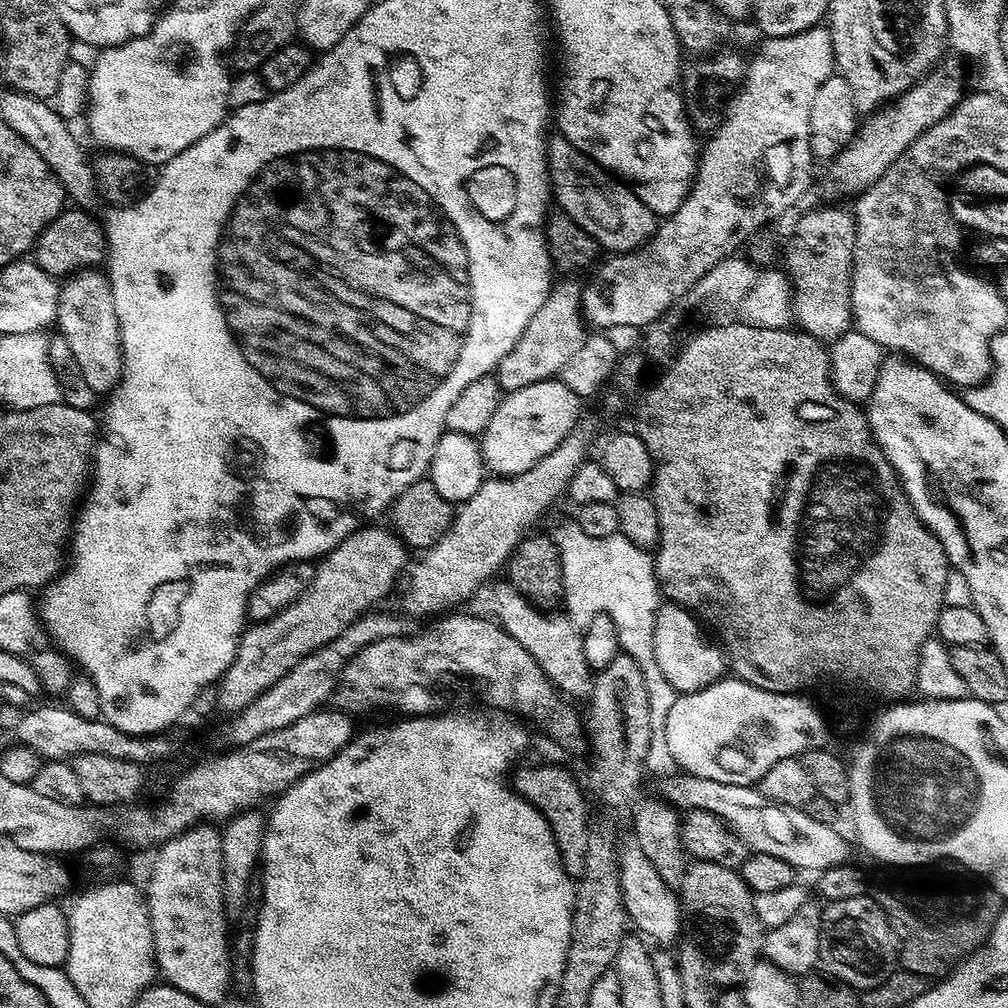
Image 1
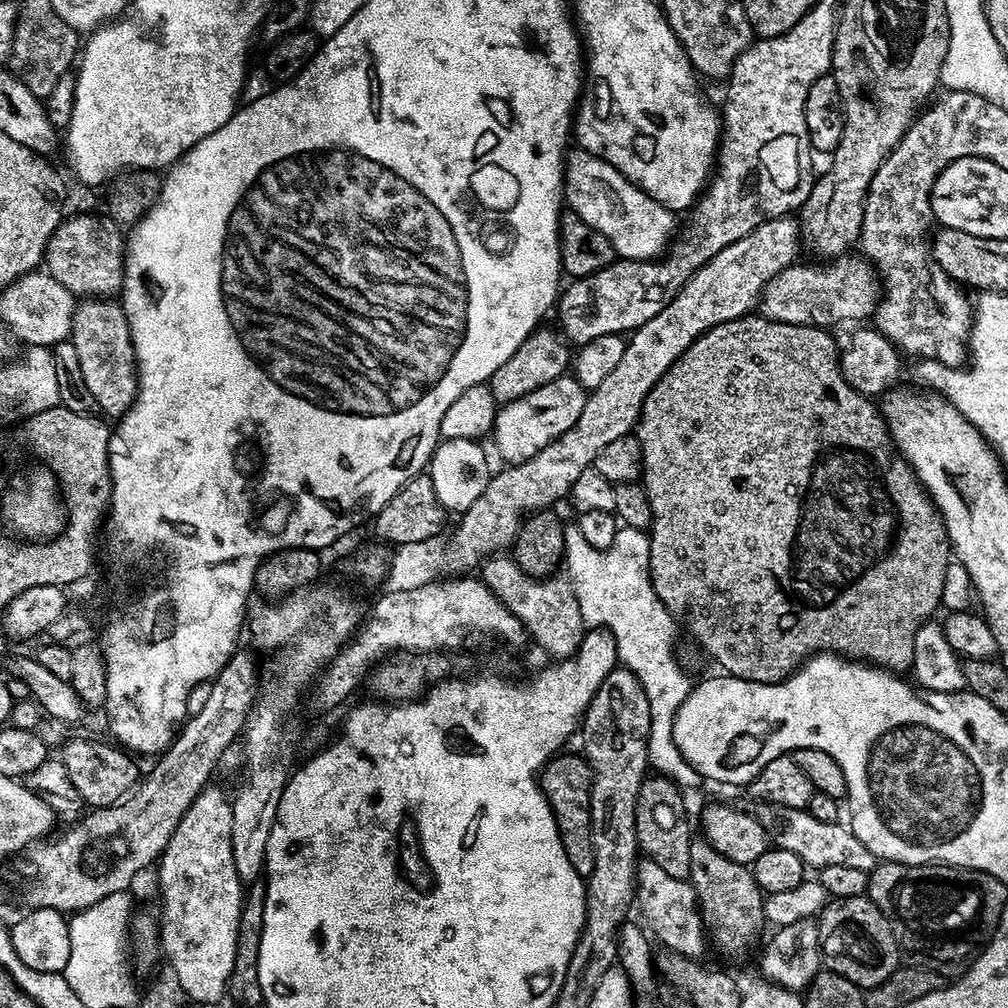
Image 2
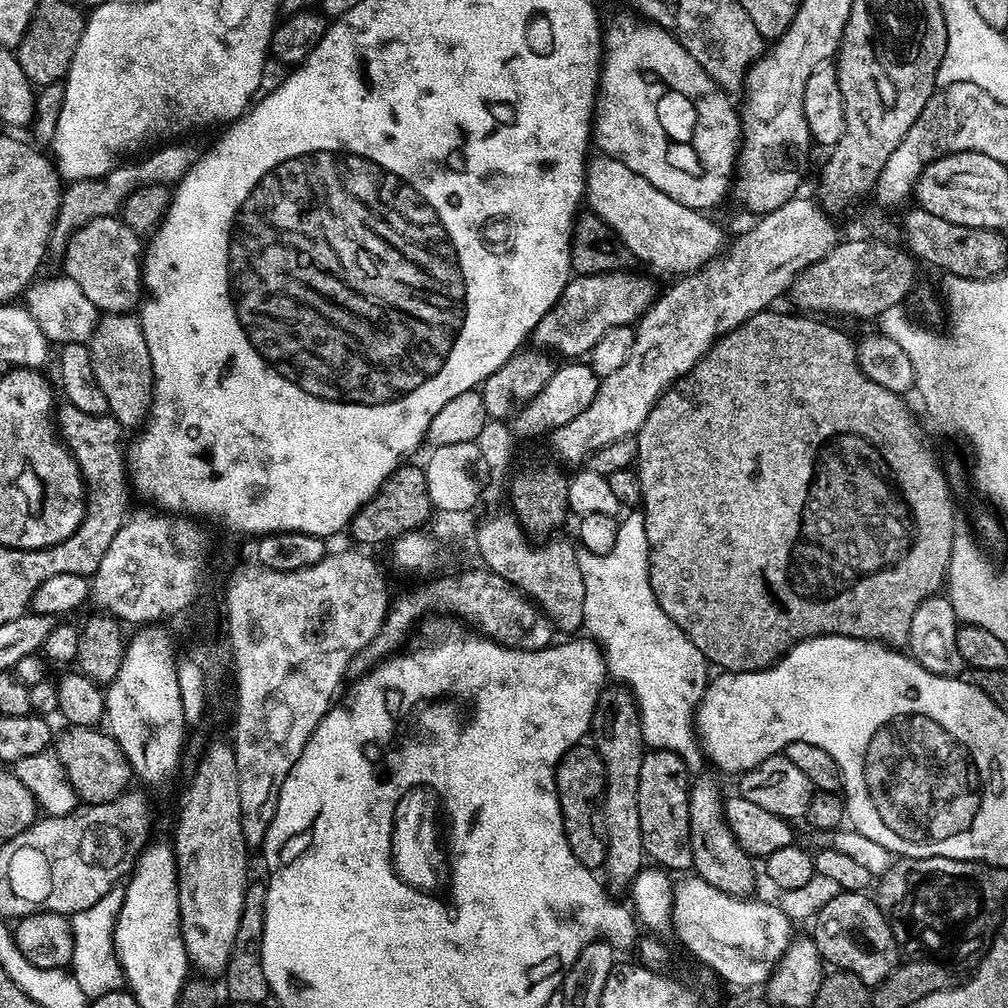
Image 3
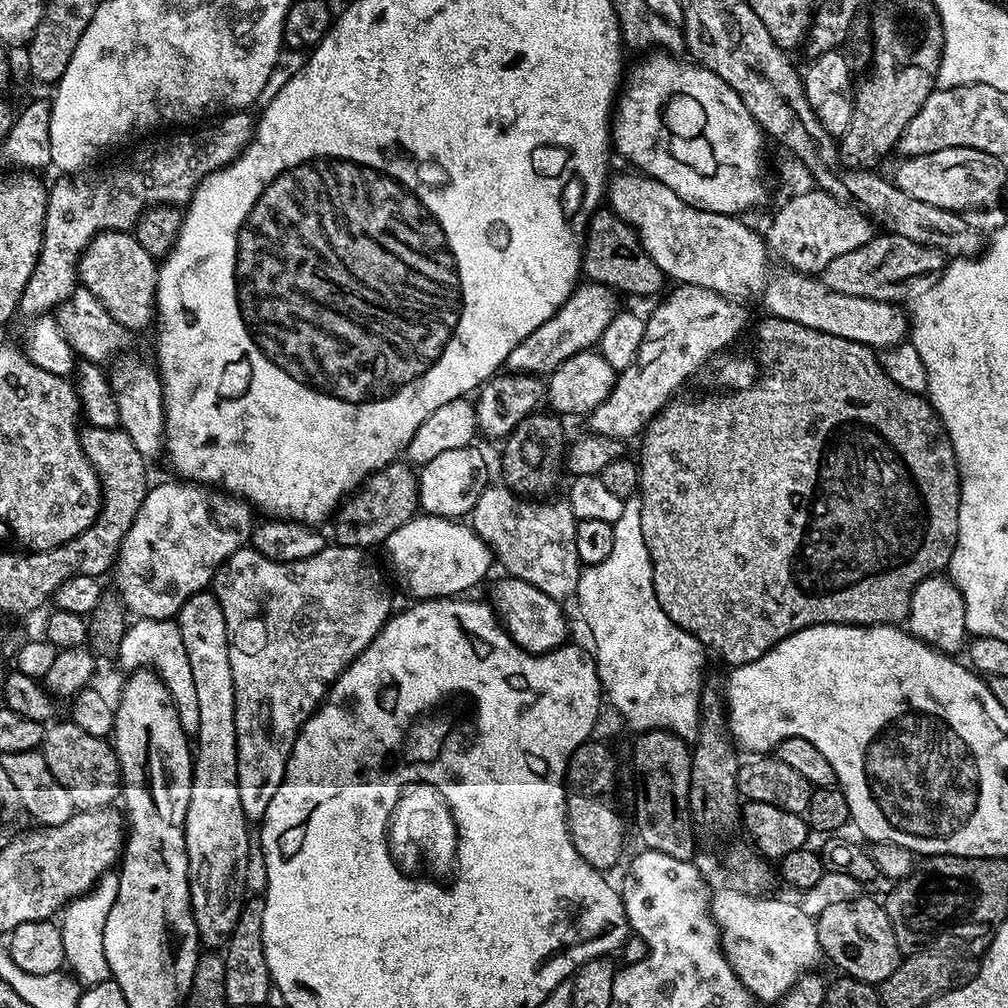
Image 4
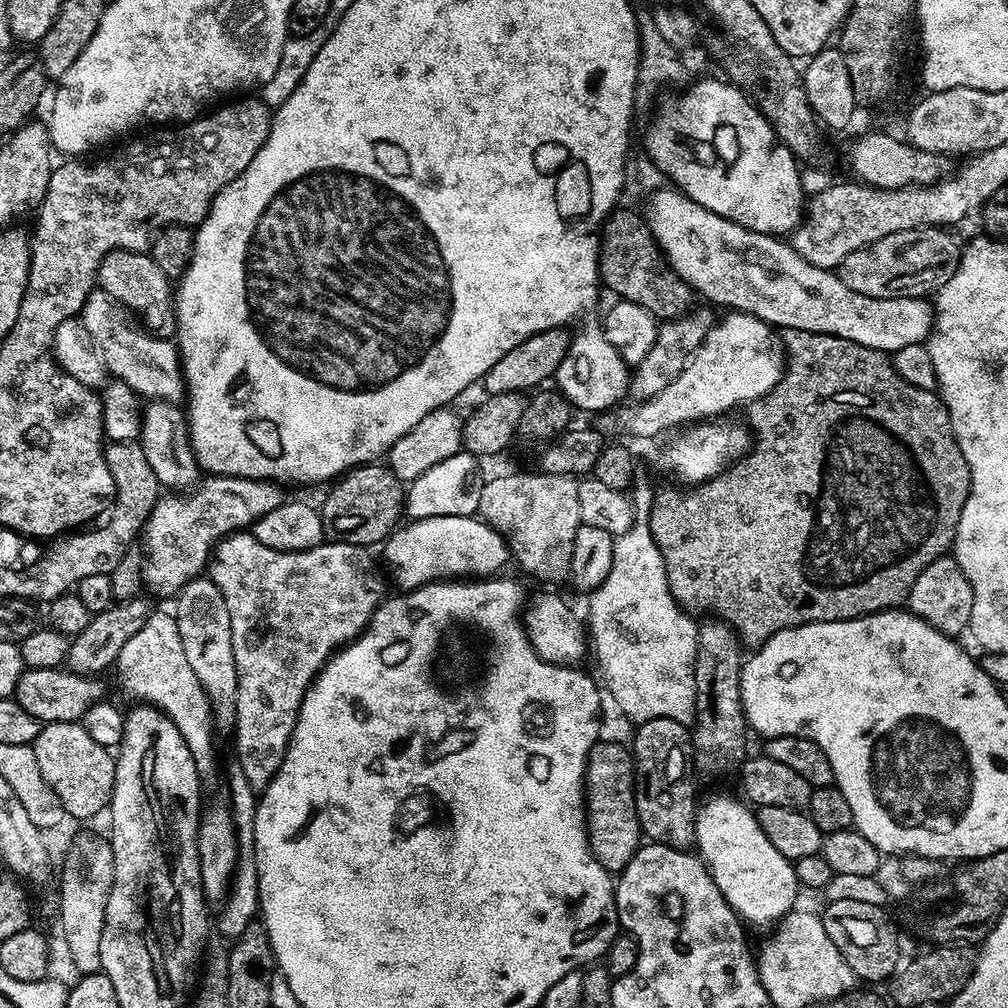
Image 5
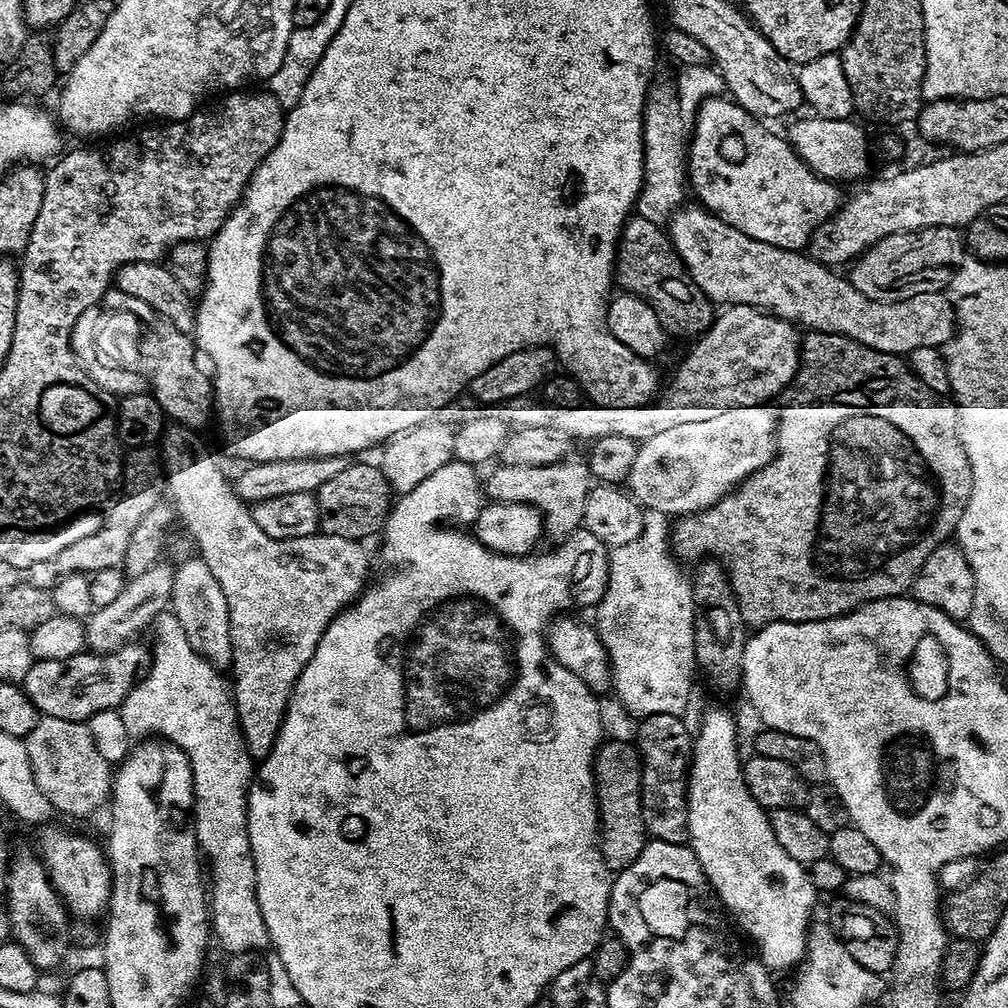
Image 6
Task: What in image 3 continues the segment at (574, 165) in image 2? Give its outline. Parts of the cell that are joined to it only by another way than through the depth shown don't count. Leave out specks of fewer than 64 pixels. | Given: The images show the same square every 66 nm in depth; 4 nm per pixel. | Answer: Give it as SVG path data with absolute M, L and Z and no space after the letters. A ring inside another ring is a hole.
M597 155L588 161L586 204L602 222L616 231L616 236L632 251L633 257L660 272L687 274L697 272L721 255L725 247L724 232L699 208L682 206L658 190L642 174L634 174L630 166Z

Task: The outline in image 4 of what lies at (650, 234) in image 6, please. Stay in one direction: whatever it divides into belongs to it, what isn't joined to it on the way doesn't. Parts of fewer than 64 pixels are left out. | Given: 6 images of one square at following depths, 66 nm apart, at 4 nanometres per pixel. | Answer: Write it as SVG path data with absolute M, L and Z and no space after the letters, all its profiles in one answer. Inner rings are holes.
M608 206L601 207L588 220L582 249L582 272L591 283L605 284L622 294L659 297L665 291L665 274L644 249L640 235Z

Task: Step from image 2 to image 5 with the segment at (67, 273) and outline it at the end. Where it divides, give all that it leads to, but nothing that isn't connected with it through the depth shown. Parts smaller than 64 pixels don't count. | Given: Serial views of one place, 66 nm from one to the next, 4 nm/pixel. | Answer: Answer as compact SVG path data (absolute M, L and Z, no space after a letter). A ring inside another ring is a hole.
M121 248L111 251L100 264L100 269L97 272L97 285L106 290L111 297L123 304L129 311L146 312L151 310L150 315L147 316L144 322L153 335L160 339L173 339L175 337L178 322L174 309L174 286L171 277L168 277L159 269L158 263L154 262L149 253L124 251Z

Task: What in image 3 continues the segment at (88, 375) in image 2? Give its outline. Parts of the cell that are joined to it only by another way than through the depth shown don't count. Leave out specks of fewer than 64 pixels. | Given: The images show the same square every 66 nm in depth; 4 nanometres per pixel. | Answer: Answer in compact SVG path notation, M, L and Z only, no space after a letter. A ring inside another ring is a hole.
M105 315L90 341L94 378L106 396L108 412L125 430L143 425L152 399L152 363L144 331L135 315Z

